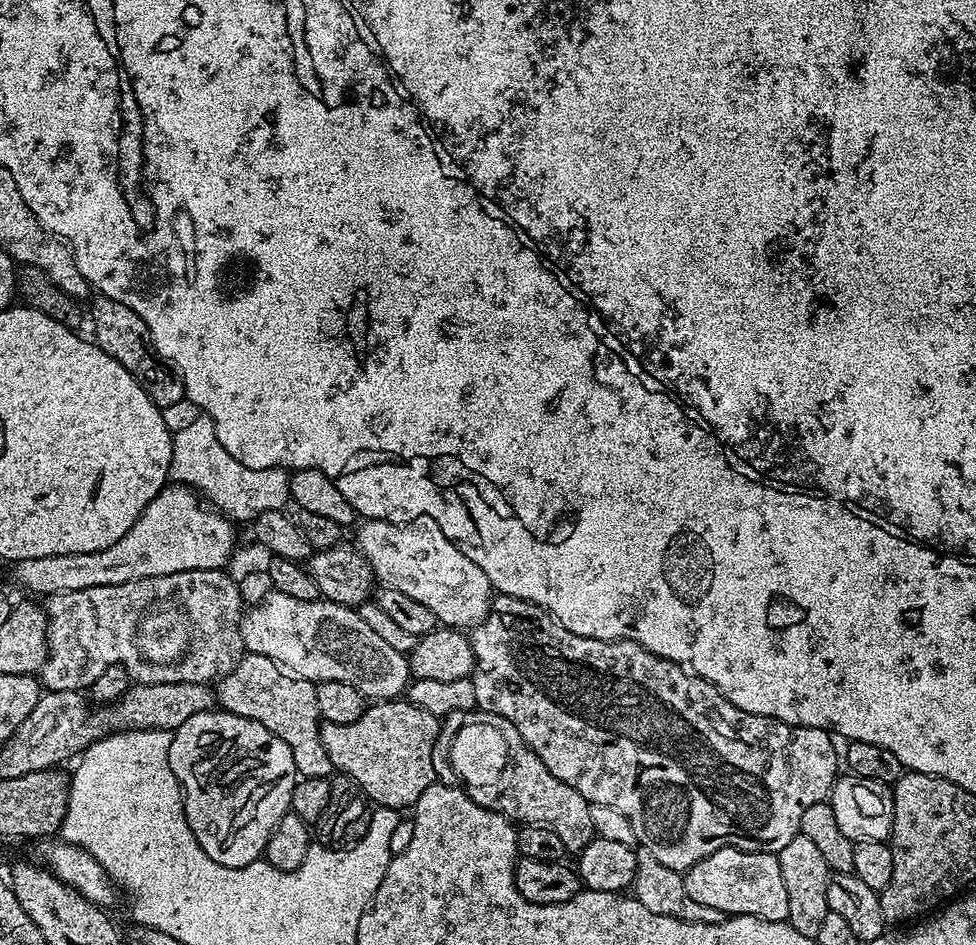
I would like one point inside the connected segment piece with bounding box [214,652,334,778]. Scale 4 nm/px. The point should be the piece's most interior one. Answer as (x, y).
(257, 688)

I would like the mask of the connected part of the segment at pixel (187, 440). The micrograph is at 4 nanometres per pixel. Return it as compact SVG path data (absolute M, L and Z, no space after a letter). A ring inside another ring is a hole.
M203 414L173 435L169 475L175 483L185 484L202 493L217 511L236 522L251 522L262 512L283 511L291 501L290 474L285 469L250 470L242 465L226 452L218 441L213 420Z

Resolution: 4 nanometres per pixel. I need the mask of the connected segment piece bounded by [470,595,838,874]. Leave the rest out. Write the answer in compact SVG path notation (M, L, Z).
M497 595L492 601L488 617L471 629L470 639L476 668L472 671L471 682L476 695L476 708L481 713L500 716L510 722L522 734L522 738L542 758L546 770L554 774L566 786L578 790L588 800L589 805L605 804L614 806L621 814L630 818L630 826L634 826L636 844L650 854L662 866L670 866L670 870L681 874L688 871L702 858L714 854L714 850L737 848L743 852L770 852L778 854L790 838L798 835L802 814L806 814L809 806L823 804L829 799L832 785L838 779L837 741L833 733L824 732L820 728L793 728L792 725L775 720L769 716L746 714L746 710L738 710L731 704L710 681L694 676L682 664L675 664L650 650L646 650L633 640L599 640L598 638L582 638L570 630L566 630L550 613L529 600L513 596Z

